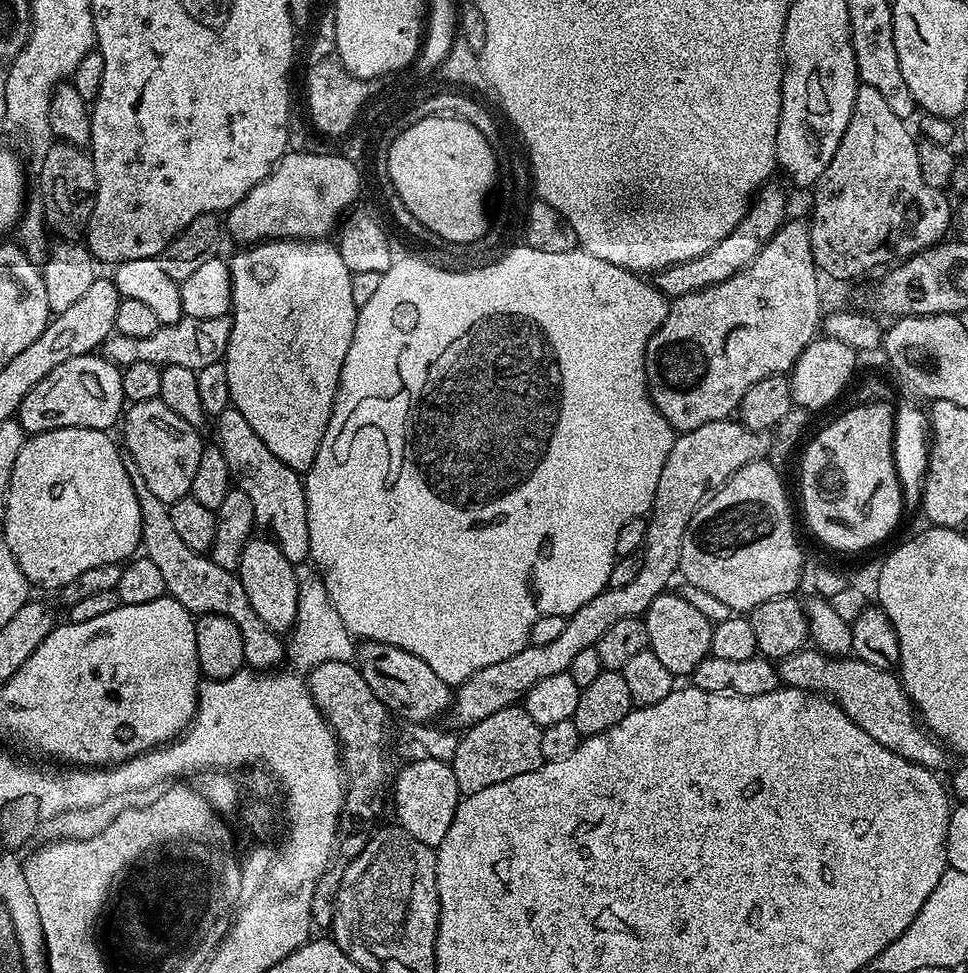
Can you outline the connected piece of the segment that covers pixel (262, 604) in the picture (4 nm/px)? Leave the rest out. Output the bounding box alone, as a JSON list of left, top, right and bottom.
[238,538,298,634]

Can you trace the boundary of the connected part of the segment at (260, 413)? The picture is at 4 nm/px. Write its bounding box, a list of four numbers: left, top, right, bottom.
[222,240,358,474]

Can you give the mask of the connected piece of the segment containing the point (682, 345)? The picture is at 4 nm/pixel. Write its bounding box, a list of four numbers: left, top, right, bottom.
[644,218,822,433]

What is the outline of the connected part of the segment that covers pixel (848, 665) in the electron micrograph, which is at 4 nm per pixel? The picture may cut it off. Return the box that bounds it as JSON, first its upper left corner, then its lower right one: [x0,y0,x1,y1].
[778,646,950,770]

